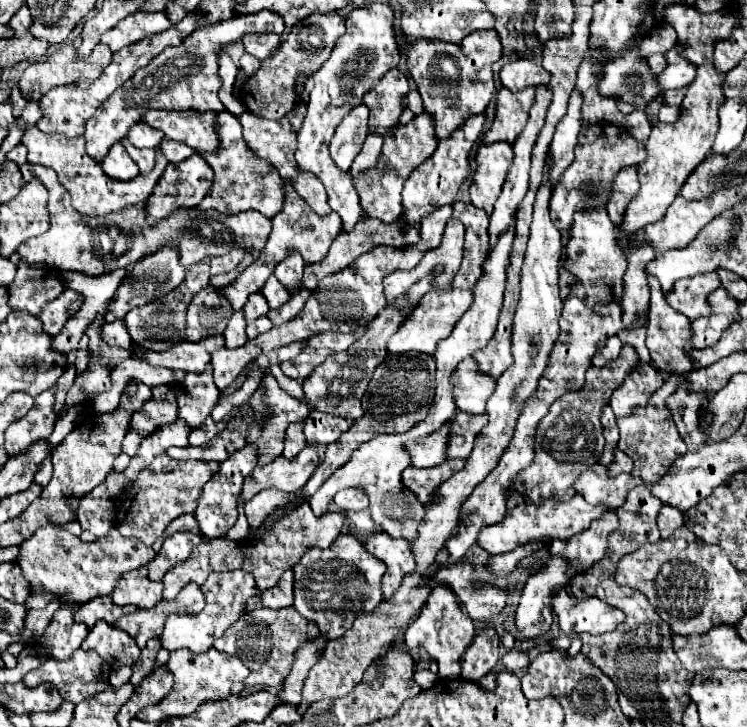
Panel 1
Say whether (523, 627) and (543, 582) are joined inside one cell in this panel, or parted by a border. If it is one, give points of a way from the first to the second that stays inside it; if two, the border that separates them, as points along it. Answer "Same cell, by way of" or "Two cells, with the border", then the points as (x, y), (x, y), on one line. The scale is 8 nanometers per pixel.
Same cell, by way of (531, 615)

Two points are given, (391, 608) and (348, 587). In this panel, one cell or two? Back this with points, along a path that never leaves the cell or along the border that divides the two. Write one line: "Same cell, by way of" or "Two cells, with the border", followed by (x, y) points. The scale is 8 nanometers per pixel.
Two cells, with the border (327, 640), (336, 640), (343, 637), (348, 632), (348, 629), (351, 629), (357, 616), (374, 611), (383, 601), (383, 598)

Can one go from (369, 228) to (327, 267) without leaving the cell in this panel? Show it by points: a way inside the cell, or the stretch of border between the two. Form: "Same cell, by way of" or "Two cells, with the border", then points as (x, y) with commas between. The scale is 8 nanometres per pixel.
Same cell, by way of (353, 245)

